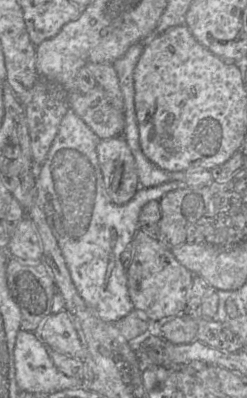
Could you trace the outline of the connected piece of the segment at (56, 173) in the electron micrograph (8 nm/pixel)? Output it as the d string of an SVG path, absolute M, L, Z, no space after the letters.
M72 110L63 117L58 133L50 147L39 173L39 205L62 251L71 279L85 304L104 322L114 323L135 307L129 298L126 268L121 255L139 230L139 215L151 200L160 200L168 192L188 188L183 181L169 181L149 188L140 188L127 203L117 205L110 201L104 188L97 147L102 140Z

